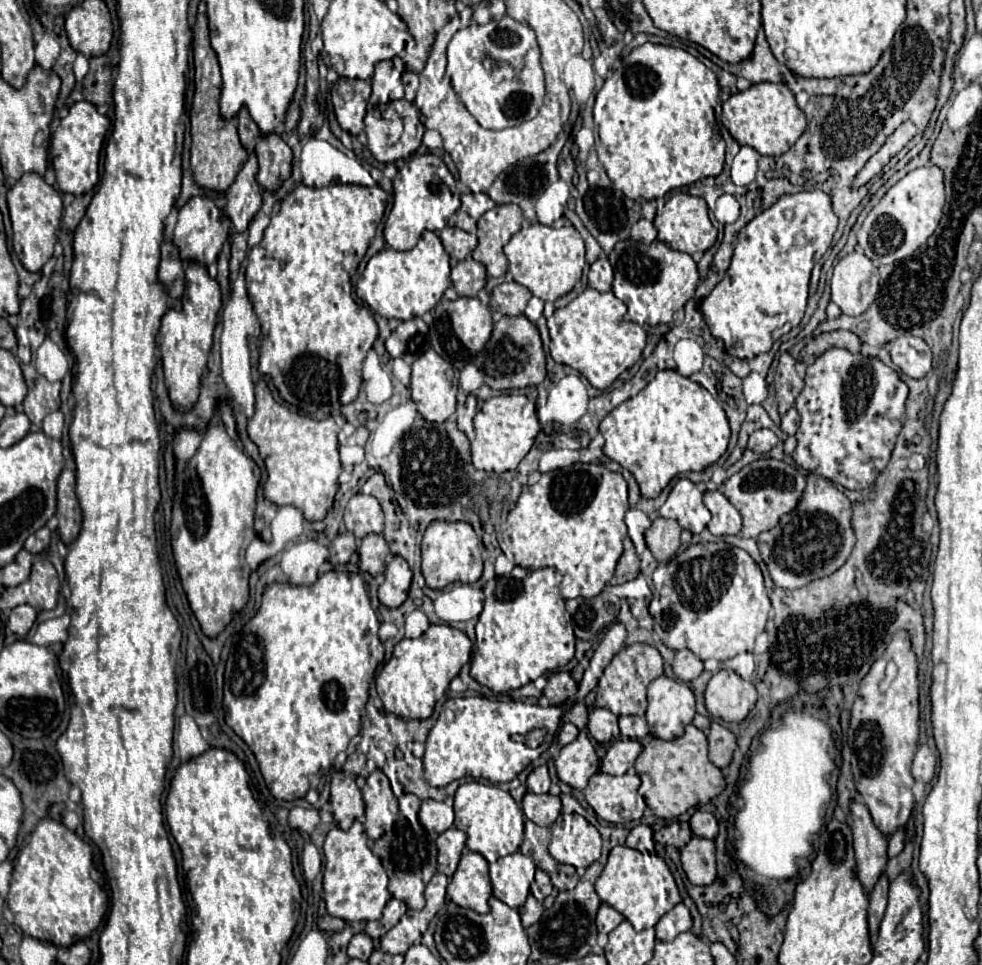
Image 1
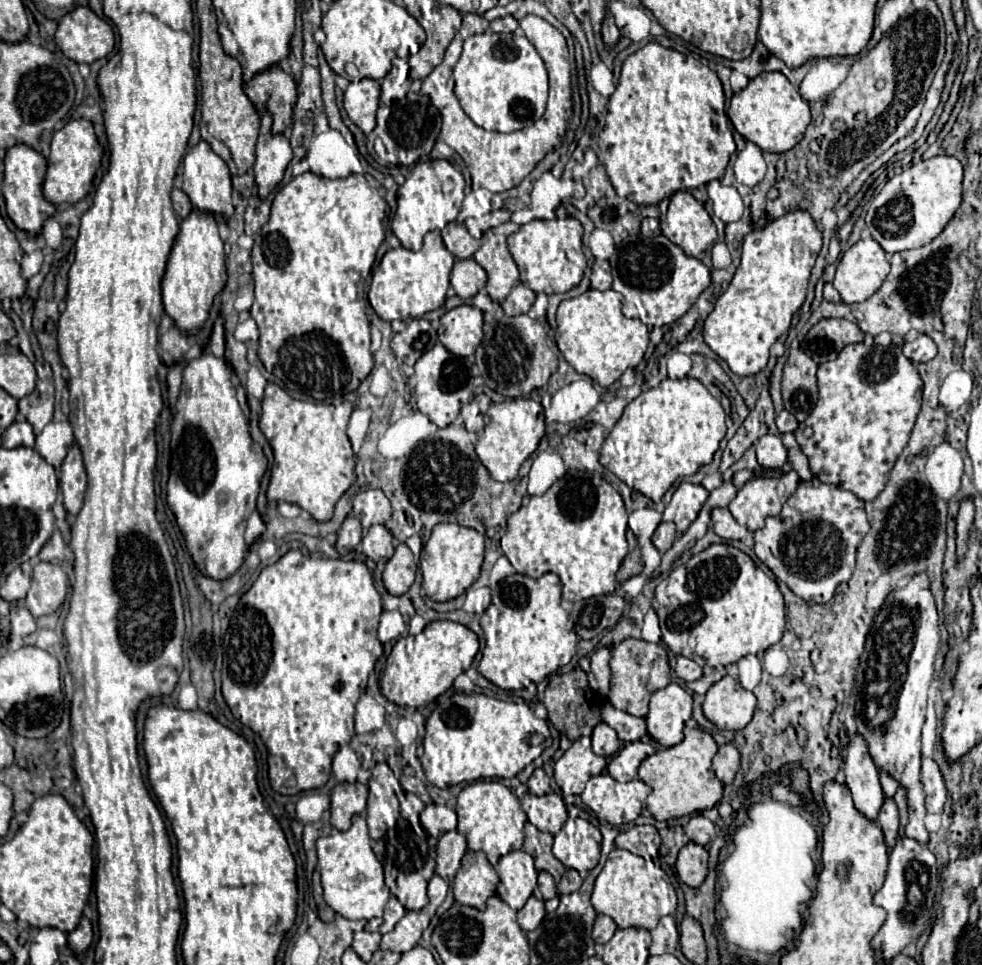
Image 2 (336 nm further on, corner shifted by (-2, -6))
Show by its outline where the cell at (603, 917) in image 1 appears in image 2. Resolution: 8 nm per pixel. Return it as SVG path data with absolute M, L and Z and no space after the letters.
M599 914L597 920L595 920L595 926L593 926L593 940L597 944L605 944L613 938L615 930L617 930L617 924L613 922L613 918Z

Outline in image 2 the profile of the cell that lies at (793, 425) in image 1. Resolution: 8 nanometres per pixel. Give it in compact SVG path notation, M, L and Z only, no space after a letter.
M783 410L775 420L777 420L777 428L779 428L781 434L787 434L787 432L795 432L797 430L797 420L787 410Z

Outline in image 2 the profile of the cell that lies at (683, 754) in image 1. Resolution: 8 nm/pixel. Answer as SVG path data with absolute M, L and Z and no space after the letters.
M685 728L685 740L677 746L657 750L639 766L639 778L651 786L651 794L645 804L657 820L671 820L687 816L705 808L713 808L723 796L723 782L715 776L711 760L717 752L717 744L701 728Z

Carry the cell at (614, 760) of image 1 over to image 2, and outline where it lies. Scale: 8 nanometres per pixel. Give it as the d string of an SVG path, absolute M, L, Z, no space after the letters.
M629 742L625 744L609 762L607 772L619 780L619 782L629 782L637 778L637 768L639 764L651 756L655 752L655 748L651 744L645 742Z

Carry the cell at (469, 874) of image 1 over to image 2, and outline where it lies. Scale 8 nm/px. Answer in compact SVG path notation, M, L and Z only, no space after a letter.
M469 850L461 860L457 880L453 880L453 894L459 904L483 910L487 898L495 894L497 884L499 876L489 864L487 856L483 852Z

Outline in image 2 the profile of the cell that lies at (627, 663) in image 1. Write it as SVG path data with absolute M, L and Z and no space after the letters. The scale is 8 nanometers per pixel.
M623 640L613 646L613 658L609 662L611 666L611 690L609 690L609 702L623 712L629 712L633 716L647 716L649 712L649 698L655 690L665 688L671 678L669 678L669 662L667 662L667 652L659 644L651 644L645 640Z

